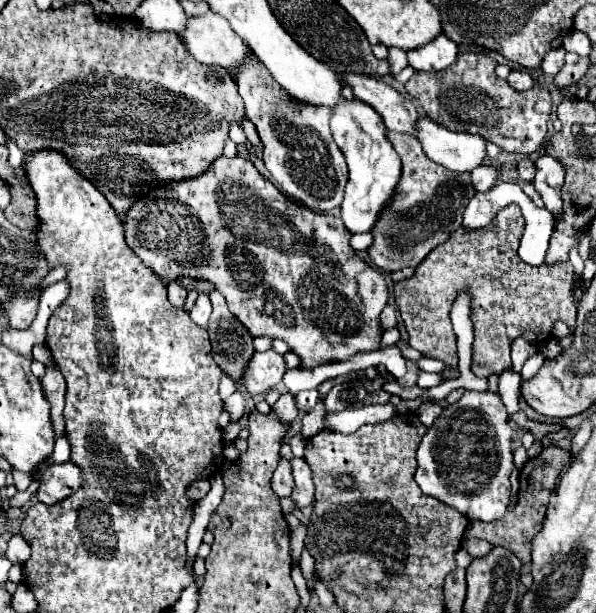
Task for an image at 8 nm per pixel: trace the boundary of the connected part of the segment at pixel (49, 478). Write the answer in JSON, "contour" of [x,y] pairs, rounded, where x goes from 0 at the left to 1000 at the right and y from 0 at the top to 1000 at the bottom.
{"contour":[[[117,750],[107,757],[84,757],[64,796],[64,816],[77,822],[94,822],[121,809],[134,793],[138,793],[134,760],[128,760]]]}

